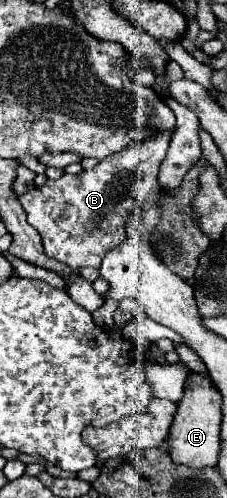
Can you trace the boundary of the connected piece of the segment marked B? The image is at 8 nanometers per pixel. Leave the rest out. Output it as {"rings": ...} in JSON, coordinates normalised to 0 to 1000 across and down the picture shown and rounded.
{"rings":[[[749,269],[581,285],[529,305],[441,321],[405,341],[273,349],[256,361],[203,361],[203,369],[106,386],[88,406],[123,430],[123,450],[185,474],[194,506],[326,542],[370,534],[441,538],[467,506],[546,486],[564,442],[608,426],[608,398],[678,394],[705,382],[687,353],[740,285]]]}

